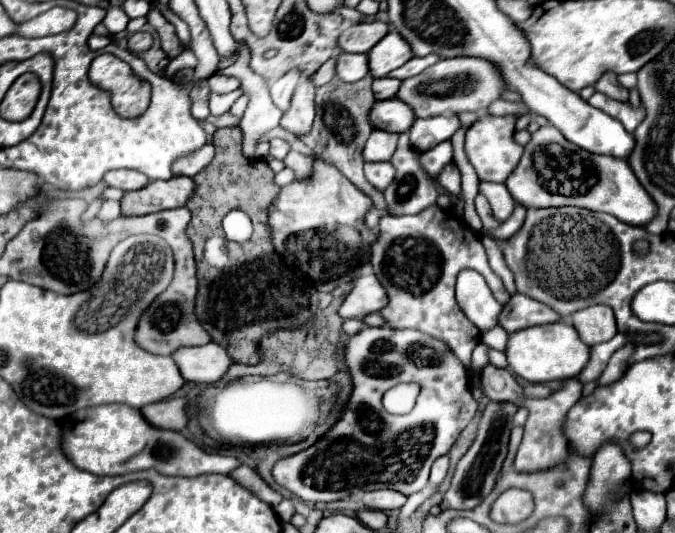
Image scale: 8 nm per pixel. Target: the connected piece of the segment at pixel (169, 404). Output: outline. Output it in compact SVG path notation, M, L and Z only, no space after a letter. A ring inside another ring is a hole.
M170 398L156 404L148 404L140 408L140 412L158 428L182 430L188 422L188 400L186 398Z

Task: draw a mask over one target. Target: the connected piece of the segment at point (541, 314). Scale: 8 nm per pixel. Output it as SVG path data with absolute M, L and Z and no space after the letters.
M514 294L500 314L500 326L508 334L530 328L530 326L552 324L558 320L562 320L560 314L556 314L550 306L544 306L542 302L524 294Z

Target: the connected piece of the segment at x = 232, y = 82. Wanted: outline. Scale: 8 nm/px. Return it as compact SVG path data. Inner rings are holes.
M216 72L216 74L212 74L212 76L208 78L208 86L210 86L210 90L216 92L216 94L232 92L232 90L238 88L238 84L240 84L238 78L226 76L226 74L220 74L220 72Z

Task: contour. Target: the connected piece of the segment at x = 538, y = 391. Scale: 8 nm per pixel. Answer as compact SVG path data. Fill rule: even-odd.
M532 384L532 386L524 388L524 392L526 392L526 396L530 396L530 398L546 398L546 396L550 396L554 390L552 390L550 386L546 386L546 384Z

